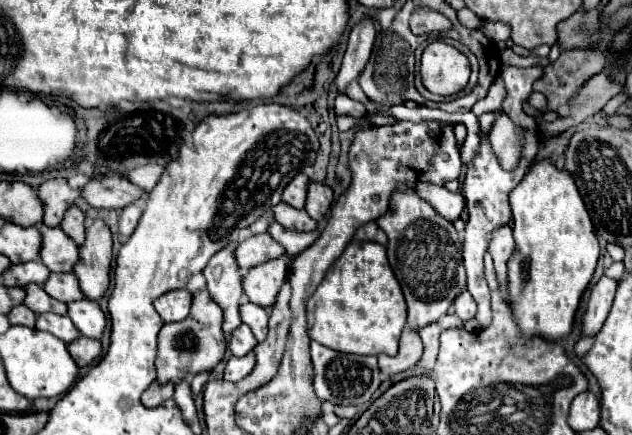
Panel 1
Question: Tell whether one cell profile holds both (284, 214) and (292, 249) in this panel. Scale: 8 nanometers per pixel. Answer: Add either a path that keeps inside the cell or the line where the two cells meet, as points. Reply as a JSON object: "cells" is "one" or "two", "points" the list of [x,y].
{"cells":"two","points":[[274,222],[280,223],[281,225],[283,225],[283,227],[286,227],[287,229],[295,229],[295,231],[302,232],[311,232],[317,228]]}

